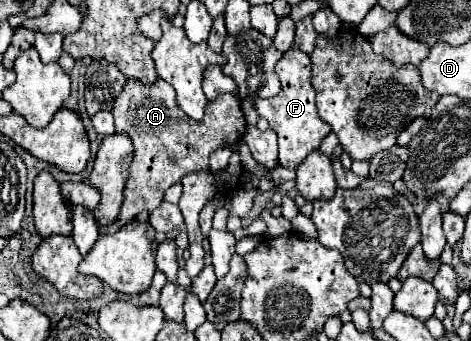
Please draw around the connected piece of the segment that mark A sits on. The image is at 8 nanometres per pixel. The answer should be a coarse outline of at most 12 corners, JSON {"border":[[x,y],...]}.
{"border":[[128,79],[116,131],[134,159],[116,231],[246,133],[236,95],[194,121],[172,85]]}

